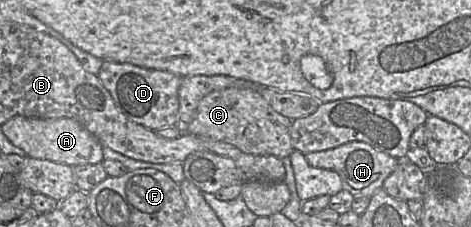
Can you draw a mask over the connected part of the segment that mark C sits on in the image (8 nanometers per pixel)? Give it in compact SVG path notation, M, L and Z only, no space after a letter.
M229 87L210 92L200 101L194 118L186 126L187 133L197 137L230 143L246 154L275 156L280 159L289 157L294 151L290 130L293 120L275 111L262 97L259 88Z

